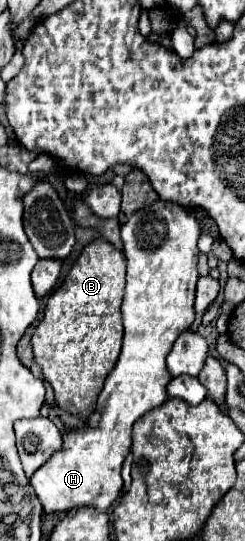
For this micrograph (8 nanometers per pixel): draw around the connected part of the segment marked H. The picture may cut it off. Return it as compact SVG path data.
M153 202L149 208L133 212L131 218L121 226L121 240L125 244L127 258L127 286L125 298L121 306L123 314L123 348L115 368L109 372L105 386L99 394L97 408L87 420L87 426L81 430L65 428L63 434L63 452L55 454L41 470L31 476L31 486L37 492L37 498L43 504L45 514L67 512L77 506L89 506L93 510L107 510L111 502L119 496L123 488L121 480L121 464L131 448L131 430L139 416L149 412L151 408L161 406L167 400L167 384L171 376L165 368L165 358L177 340L177 336L191 328L195 320L193 300L195 300L195 282L197 274L197 240L201 236L201 226L193 216L193 210L179 206L175 202Z

